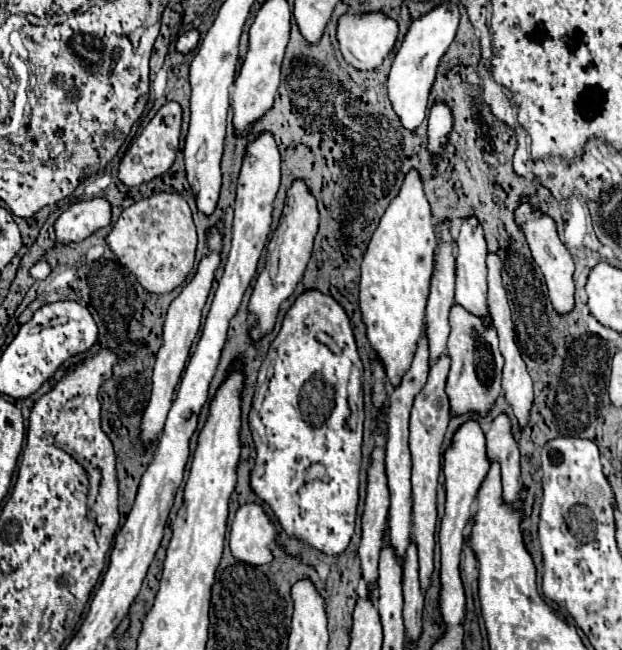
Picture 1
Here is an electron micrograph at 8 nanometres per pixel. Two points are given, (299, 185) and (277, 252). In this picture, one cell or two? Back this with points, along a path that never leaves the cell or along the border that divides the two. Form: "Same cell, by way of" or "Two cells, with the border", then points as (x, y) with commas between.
Same cell, by way of (299, 221)

